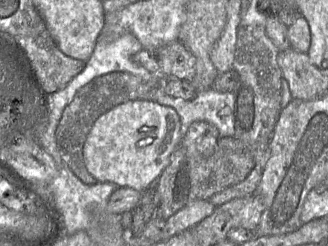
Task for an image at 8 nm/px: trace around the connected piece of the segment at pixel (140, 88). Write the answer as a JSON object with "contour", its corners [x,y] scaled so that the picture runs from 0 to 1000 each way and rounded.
{"contour":[[[338,293],[287,317],[253,350],[198,435],[171,524],[171,577],[186,638],[201,675],[250,740],[268,752],[293,748],[296,728],[271,703],[253,650],[253,593],[287,496],[348,431],[387,411],[473,411],[500,374],[500,321],[436,325],[387,293]]]}

